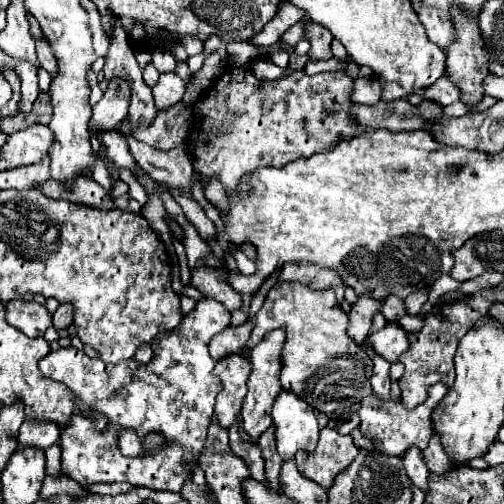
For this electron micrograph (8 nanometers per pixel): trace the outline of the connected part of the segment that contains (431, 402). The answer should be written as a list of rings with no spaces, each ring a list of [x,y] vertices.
[[[436,383],[430,387],[430,395],[428,399],[418,405],[416,409],[408,411],[402,401],[380,401],[376,397],[366,397],[362,401],[362,407],[358,411],[360,415],[360,429],[362,433],[376,441],[376,451],[378,453],[384,453],[384,455],[396,455],[396,457],[404,457],[404,453],[410,449],[410,447],[418,447],[420,451],[426,449],[430,437],[432,437],[432,423],[430,423],[430,415],[432,411],[438,407],[438,403],[442,401],[442,397],[448,393],[448,387],[444,383]]]

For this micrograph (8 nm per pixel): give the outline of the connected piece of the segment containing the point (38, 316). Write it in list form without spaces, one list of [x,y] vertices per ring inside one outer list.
[[[20,297],[6,303],[6,323],[28,337],[42,337],[52,325],[52,315],[44,305]]]

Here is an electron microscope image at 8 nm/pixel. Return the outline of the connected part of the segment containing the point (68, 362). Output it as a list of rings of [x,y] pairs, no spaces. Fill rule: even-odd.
[[[214,299],[198,301],[196,309],[186,315],[178,327],[158,335],[158,362],[150,365],[142,365],[134,359],[110,365],[100,357],[88,357],[76,347],[50,351],[38,363],[40,371],[70,387],[70,391],[74,391],[90,409],[110,417],[106,433],[96,431],[82,415],[72,417],[72,423],[60,433],[64,473],[80,485],[126,481],[134,487],[178,493],[184,481],[192,477],[190,461],[202,453],[208,425],[214,415],[214,401],[222,391],[222,383],[212,375],[216,363],[208,353],[208,343],[216,333],[228,327],[228,323],[230,313],[222,303]],[[122,429],[132,429],[140,439],[152,431],[160,431],[166,439],[174,441],[166,443],[162,451],[132,459],[118,451],[116,433]]]

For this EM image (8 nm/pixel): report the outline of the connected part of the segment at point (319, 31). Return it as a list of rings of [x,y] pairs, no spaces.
[[[308,23],[308,31],[304,35],[304,39],[310,41],[310,51],[308,51],[308,57],[312,61],[320,61],[320,59],[330,59],[332,57],[332,51],[330,51],[330,41],[332,41],[332,33],[322,27],[318,23]]]

